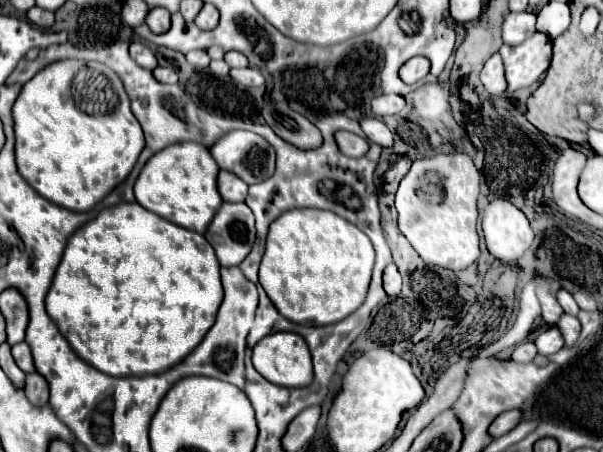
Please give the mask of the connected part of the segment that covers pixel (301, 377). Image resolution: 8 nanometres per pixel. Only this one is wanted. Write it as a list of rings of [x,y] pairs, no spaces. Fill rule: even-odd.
[[[275,332],[265,336],[253,348],[253,366],[265,378],[279,386],[309,386],[313,382],[313,366],[309,346],[299,334],[293,332]]]

